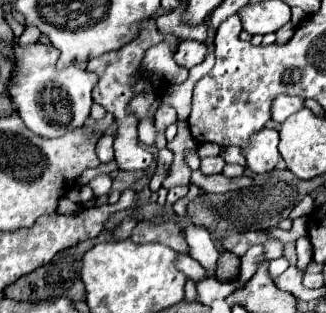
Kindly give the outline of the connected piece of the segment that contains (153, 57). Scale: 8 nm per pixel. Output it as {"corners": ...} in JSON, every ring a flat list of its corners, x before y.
{"corners":[[162,41,154,47,150,47,140,63,140,73,142,75,160,75,168,83,184,83,188,79,188,69,176,65,174,61,174,51,170,43]]}

